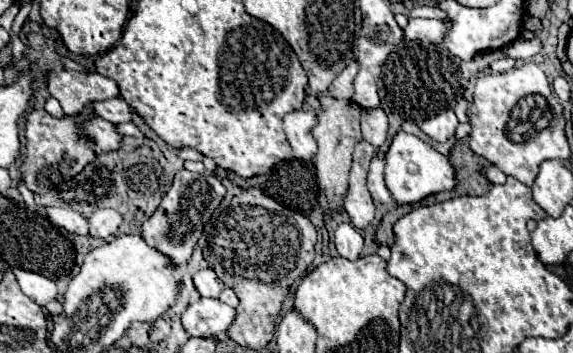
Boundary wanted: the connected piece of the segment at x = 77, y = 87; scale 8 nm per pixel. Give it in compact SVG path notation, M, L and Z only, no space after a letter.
M53 71L47 75L49 93L61 103L65 115L81 113L91 101L119 97L119 87L109 77L81 71Z

